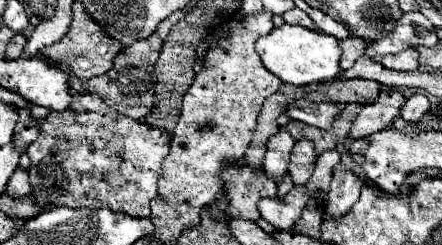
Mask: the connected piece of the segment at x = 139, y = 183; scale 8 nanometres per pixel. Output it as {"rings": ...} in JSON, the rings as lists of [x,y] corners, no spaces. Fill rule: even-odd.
{"rings":[[[75,94],[69,108],[65,108],[63,112],[49,112],[47,118],[39,120],[39,136],[33,144],[29,144],[27,148],[27,156],[31,158],[31,166],[29,166],[29,182],[31,182],[31,190],[33,190],[33,196],[35,196],[35,204],[41,206],[41,208],[51,208],[51,206],[65,206],[65,208],[91,208],[91,210],[101,210],[101,208],[109,208],[113,212],[123,212],[123,214],[129,214],[129,216],[149,216],[149,202],[155,198],[157,194],[157,180],[161,176],[161,164],[163,164],[163,158],[169,154],[169,142],[171,142],[171,136],[165,132],[165,130],[159,130],[159,128],[151,128],[143,122],[137,122],[137,120],[131,120],[123,114],[119,114],[117,110],[109,108],[99,96],[95,94]]]}

